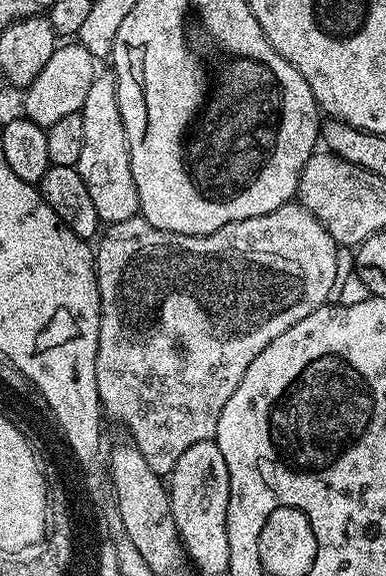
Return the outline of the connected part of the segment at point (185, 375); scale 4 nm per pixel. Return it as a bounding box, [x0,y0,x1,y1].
[95,202,340,477]

